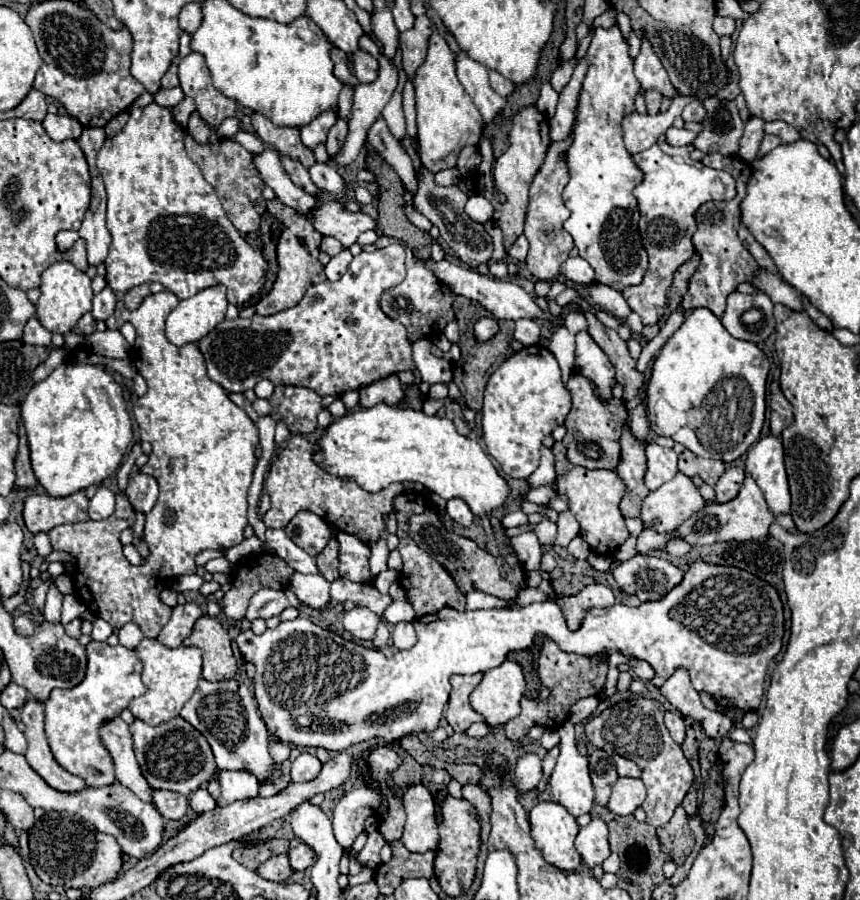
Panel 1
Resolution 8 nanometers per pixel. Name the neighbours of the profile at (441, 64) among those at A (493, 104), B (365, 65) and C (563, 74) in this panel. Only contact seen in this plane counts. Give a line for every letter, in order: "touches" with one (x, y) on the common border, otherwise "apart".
A: touches (466, 91)
B: apart
C: apart

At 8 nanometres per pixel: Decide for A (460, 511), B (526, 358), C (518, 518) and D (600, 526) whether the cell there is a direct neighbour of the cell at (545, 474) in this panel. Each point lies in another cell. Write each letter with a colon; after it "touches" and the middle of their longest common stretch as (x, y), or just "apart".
A: apart
B: touches (538, 462)
C: apart
D: touches (554, 465)

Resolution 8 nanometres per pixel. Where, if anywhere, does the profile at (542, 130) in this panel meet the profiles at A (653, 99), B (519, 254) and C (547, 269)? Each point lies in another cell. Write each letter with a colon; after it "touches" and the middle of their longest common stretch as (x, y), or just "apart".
A: apart
B: touches (514, 240)
C: touches (530, 186)

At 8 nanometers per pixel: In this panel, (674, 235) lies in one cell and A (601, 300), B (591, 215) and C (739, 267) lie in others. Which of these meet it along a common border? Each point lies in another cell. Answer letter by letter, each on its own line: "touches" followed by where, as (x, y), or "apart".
A: touches (625, 300)
B: touches (638, 222)
C: touches (711, 200)

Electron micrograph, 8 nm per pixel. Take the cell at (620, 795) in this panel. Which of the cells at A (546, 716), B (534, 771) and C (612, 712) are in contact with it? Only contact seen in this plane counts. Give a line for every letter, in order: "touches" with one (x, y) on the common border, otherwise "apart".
A: apart
B: apart
C: touches (645, 790)

